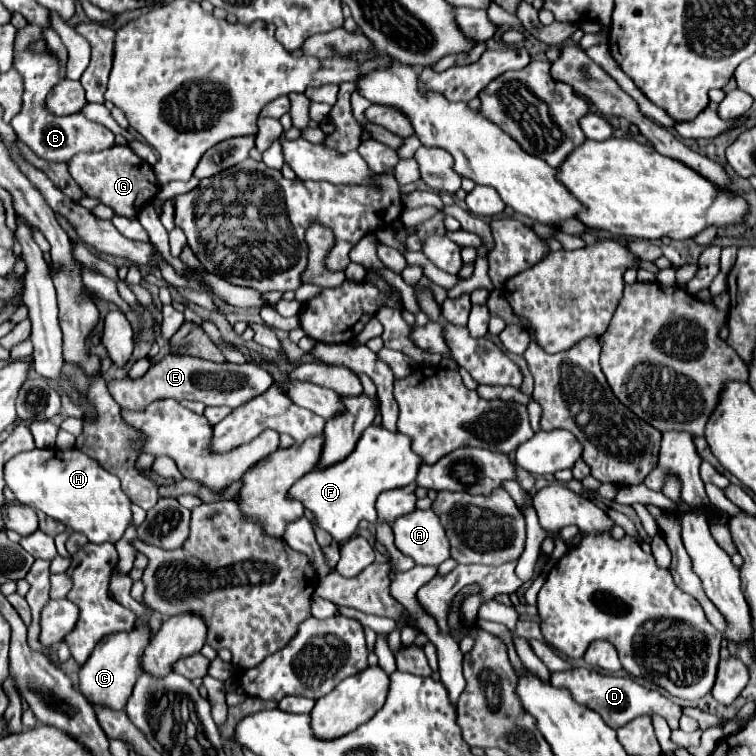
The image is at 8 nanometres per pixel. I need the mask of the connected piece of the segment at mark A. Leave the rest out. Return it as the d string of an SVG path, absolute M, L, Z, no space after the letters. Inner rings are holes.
M413 510L393 526L395 546L419 566L439 566L451 556L449 540L433 510Z

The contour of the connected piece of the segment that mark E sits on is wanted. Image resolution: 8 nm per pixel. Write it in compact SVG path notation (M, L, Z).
M165 356L139 380L115 380L109 384L111 396L123 408L143 408L151 400L175 398L175 400L197 400L205 406L241 406L247 400L263 394L273 384L273 376L253 362L231 364L231 362L209 362L195 356Z

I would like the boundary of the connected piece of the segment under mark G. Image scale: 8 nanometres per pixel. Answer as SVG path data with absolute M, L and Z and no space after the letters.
M113 146L95 154L77 154L69 162L69 172L87 196L99 198L121 216L137 216L143 204L147 204L159 192L151 166L141 160L129 146Z

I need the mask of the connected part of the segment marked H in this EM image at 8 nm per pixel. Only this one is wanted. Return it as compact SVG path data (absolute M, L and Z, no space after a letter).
M35 448L15 454L3 468L5 482L15 498L59 520L69 530L85 534L89 542L117 542L131 522L131 500L119 486L119 478L101 468L83 452Z

